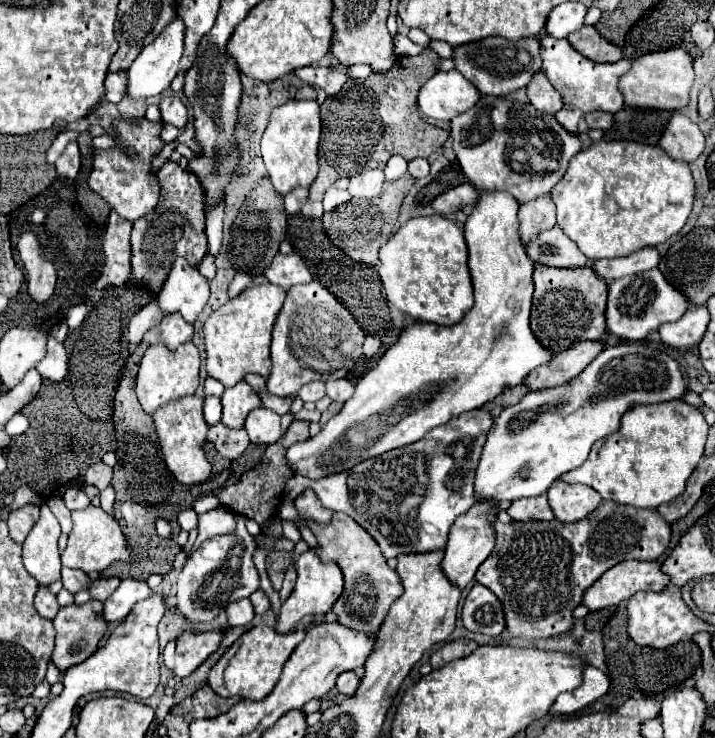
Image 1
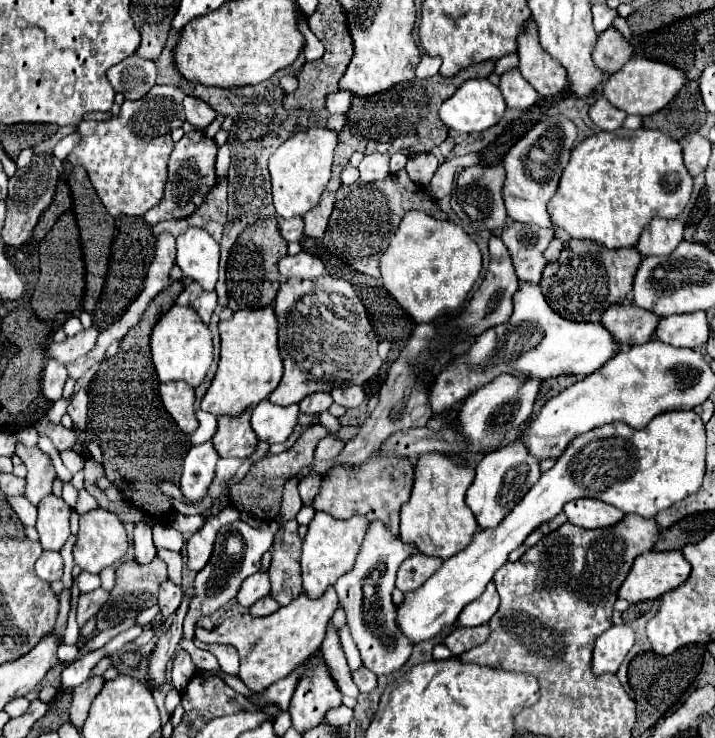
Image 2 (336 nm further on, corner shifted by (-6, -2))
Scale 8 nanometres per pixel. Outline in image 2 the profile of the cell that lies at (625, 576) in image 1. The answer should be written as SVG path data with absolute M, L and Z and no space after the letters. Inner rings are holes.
M644 552L640 554L628 578L618 590L618 598L628 600L630 604L656 600L668 590L678 588L690 576L690 564L682 552Z

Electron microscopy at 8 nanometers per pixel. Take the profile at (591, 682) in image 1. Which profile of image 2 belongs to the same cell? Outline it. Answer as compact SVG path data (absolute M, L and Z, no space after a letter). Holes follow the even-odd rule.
M612 626L602 636L596 638L592 670L594 674L616 674L622 660L634 646L634 630L630 626Z

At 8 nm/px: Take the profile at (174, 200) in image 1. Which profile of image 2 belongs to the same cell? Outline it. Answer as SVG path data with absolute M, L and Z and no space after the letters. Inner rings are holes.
M200 130L186 132L182 136L182 140L174 144L174 150L170 154L168 182L166 182L164 198L158 206L154 206L152 210L148 210L144 214L144 220L154 226L162 220L174 220L174 218L190 216L204 202L204 196L210 192L210 188L216 184L216 172L214 172L216 152L218 152L218 146L216 146L214 138L208 138Z

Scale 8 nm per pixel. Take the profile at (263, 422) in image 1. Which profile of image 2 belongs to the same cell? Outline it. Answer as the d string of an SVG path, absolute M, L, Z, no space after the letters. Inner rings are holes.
M262 400L252 410L252 428L256 436L268 444L286 442L298 424L298 414L298 404L276 406L270 400Z

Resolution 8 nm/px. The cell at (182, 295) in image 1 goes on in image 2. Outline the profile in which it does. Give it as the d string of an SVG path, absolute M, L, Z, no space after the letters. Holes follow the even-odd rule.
M190 228L176 238L178 266L184 276L196 280L204 290L214 290L218 280L218 242L202 228Z

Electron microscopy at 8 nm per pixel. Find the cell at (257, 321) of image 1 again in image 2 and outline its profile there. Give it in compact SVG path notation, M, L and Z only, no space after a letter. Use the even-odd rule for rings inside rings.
M272 306L258 310L238 310L230 320L220 322L222 352L218 372L202 398L200 408L214 416L238 418L246 408L266 400L282 378L282 358L278 352L278 322Z

